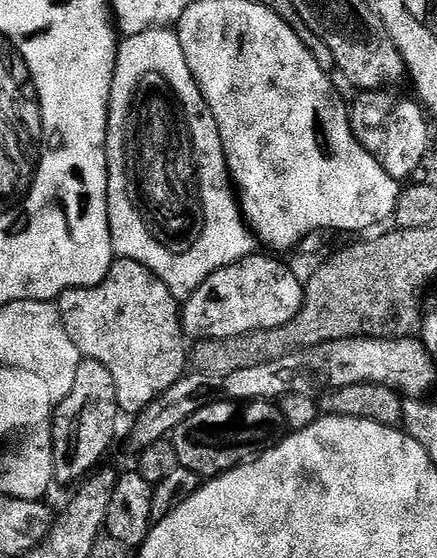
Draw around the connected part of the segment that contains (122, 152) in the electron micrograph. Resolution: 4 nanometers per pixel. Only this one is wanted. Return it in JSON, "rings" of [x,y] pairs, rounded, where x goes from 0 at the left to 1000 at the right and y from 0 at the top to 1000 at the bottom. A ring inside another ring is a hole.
{"rings":[[[346,50],[334,54],[339,65],[307,61],[284,65],[270,82],[281,86],[284,100],[265,100],[261,140],[252,154],[247,179],[247,238],[243,240],[243,283],[247,285],[247,396],[252,398],[252,434],[256,450],[272,464],[304,466],[334,477],[405,534],[428,534],[481,498],[499,482],[540,473],[579,457],[590,444],[590,430],[549,371],[545,346],[522,314],[522,285],[513,274],[508,240],[499,233],[499,219],[451,154],[444,133],[426,111],[426,97],[416,90],[416,75],[400,56],[380,50]],[[339,124],[364,124],[384,140],[378,147],[398,151],[428,185],[430,203],[437,203],[439,231],[446,235],[458,306],[449,310],[458,332],[458,364],[467,367],[467,410],[453,434],[426,455],[400,459],[371,441],[371,434],[352,421],[350,410],[323,391],[320,380],[307,369],[302,348],[293,341],[288,321],[288,229],[284,220],[304,199],[302,176],[323,147],[314,142],[320,131]]]}

